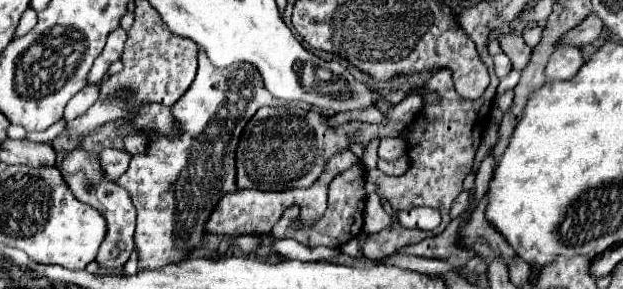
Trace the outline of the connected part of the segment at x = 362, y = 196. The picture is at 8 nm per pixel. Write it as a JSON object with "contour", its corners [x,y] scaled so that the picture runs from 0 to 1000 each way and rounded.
{"contour":[[[571,561],[568,574],[562,574],[555,595],[543,602],[526,651],[526,720],[520,734],[520,747],[504,768],[501,782],[485,782],[485,789],[472,789],[472,761],[478,754],[478,713],[469,713],[456,734],[456,747],[449,754],[449,768],[437,789],[437,817],[440,824],[472,824],[478,837],[485,837],[494,858],[507,858],[507,851],[530,851],[530,858],[543,858],[549,844],[555,844],[559,830],[571,824],[581,803],[584,782],[584,692],[587,692],[587,657],[584,657],[584,602],[587,581],[581,561]]]}

